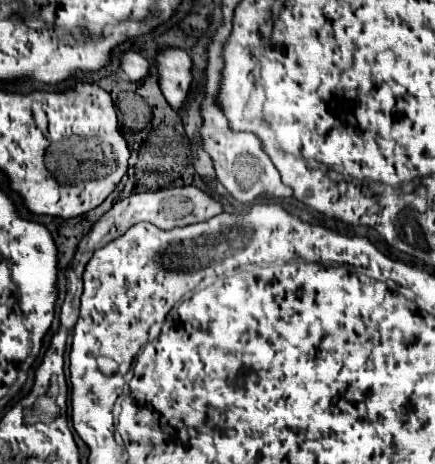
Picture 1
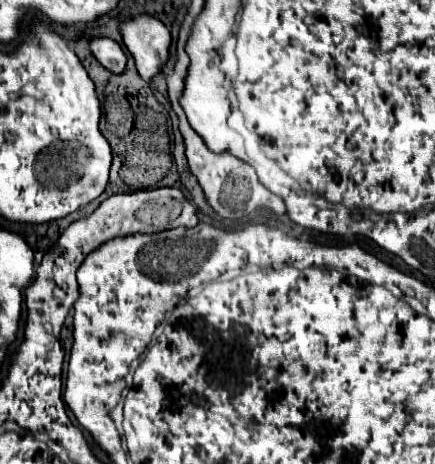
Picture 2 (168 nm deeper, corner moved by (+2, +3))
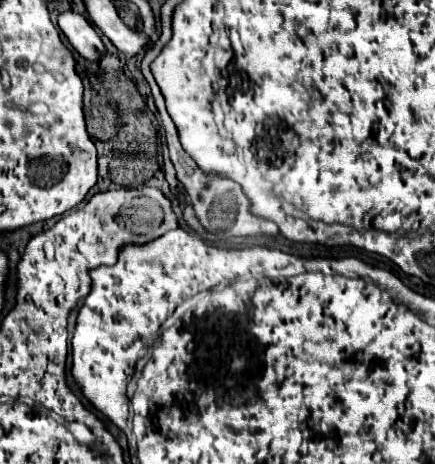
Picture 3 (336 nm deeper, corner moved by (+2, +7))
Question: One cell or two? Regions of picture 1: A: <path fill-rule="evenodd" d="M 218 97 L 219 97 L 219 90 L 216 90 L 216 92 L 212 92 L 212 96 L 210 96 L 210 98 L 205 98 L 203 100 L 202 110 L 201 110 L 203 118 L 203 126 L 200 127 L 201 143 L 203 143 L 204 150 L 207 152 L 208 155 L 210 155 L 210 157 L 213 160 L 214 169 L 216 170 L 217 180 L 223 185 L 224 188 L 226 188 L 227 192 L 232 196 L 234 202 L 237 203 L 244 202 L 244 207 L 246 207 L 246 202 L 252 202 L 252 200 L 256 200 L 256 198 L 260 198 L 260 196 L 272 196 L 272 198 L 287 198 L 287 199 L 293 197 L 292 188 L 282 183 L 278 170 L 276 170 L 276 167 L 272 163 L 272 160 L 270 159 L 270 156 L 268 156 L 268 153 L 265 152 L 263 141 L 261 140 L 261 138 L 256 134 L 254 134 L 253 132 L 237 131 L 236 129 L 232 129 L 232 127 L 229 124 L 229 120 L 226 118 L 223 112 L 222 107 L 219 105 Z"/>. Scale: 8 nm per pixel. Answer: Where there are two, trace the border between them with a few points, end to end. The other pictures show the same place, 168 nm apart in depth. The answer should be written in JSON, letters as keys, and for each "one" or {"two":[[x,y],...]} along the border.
{"A":"one"}

